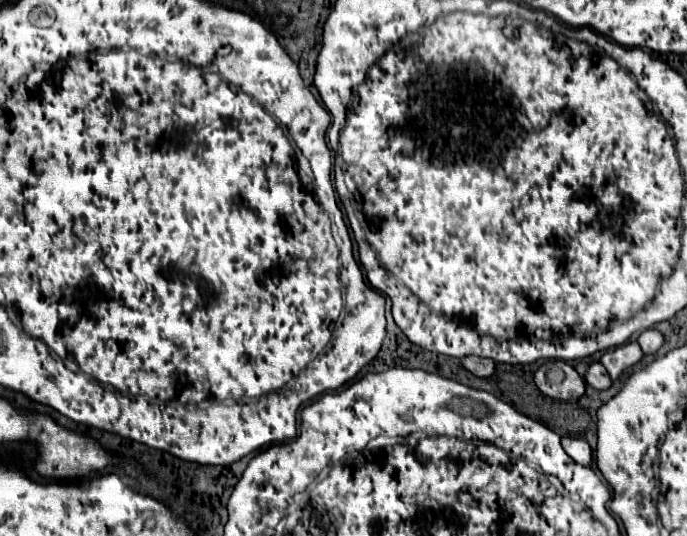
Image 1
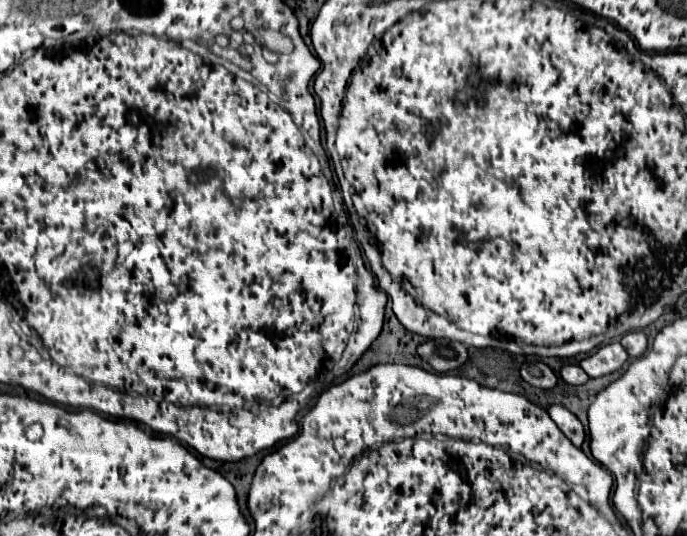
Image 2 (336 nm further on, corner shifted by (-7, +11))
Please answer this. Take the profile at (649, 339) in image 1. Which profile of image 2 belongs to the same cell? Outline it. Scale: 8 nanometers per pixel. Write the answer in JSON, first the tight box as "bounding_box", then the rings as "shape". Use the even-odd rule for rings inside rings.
{"bounding_box":[621,332,647,358],"shape":[[[629,332],[621,338],[621,344],[631,358],[639,358],[647,350],[647,336],[643,332]]]}

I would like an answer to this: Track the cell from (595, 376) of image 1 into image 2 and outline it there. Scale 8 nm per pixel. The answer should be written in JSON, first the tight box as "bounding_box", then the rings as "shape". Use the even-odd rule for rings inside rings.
{"bounding_box":[559,364,589,384],"shape":[[[565,364],[561,370],[559,370],[559,376],[563,378],[563,382],[567,384],[585,384],[589,380],[589,376],[575,364]]]}

